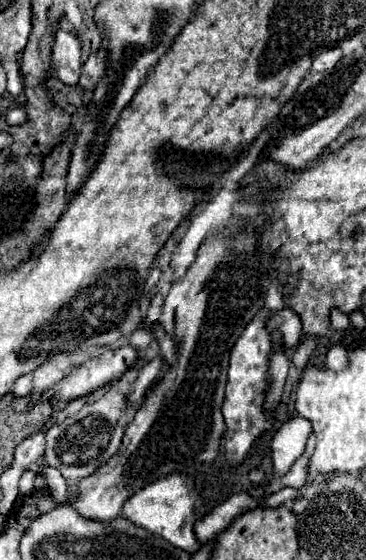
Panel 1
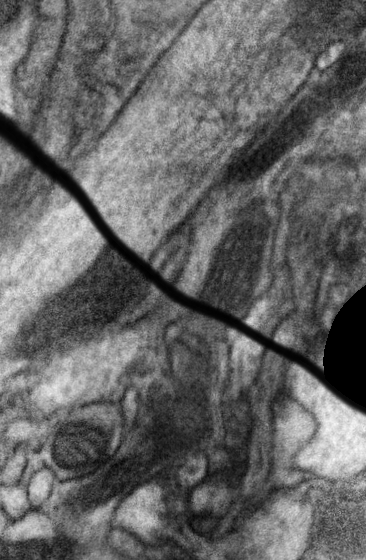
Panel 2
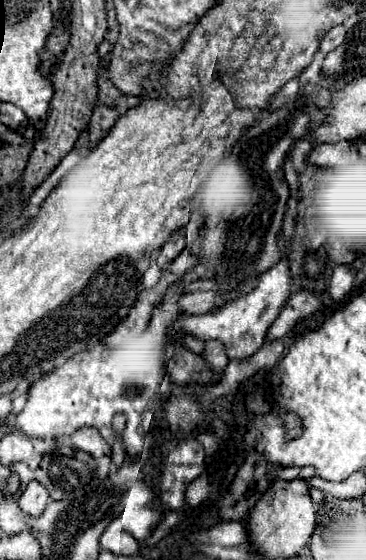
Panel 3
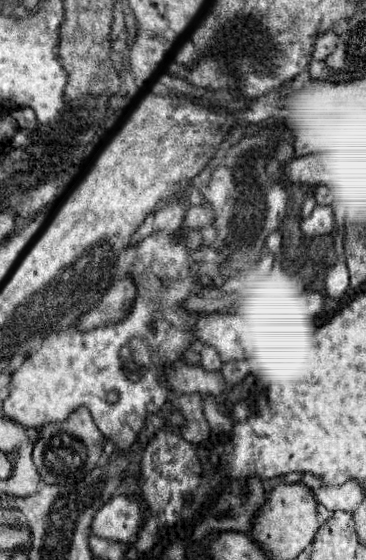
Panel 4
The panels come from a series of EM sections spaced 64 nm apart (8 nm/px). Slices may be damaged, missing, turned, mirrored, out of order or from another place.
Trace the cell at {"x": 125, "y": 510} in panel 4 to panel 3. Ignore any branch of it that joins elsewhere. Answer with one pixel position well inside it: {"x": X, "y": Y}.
{"x": 133, "y": 510}

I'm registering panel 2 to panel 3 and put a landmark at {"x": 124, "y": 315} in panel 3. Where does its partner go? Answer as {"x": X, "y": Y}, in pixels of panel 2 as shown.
{"x": 133, "y": 290}

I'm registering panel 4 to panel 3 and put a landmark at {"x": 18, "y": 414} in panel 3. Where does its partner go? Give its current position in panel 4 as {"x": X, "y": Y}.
{"x": 12, "y": 396}

